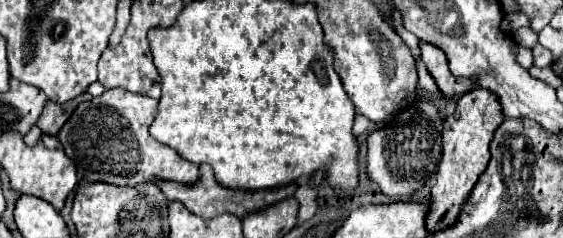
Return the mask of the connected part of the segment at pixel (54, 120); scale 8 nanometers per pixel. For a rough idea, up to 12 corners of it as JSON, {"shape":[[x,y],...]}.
{"shape":[[84,93],[68,103],[48,103],[40,123],[42,133],[58,135],[72,111],[92,99]]}

